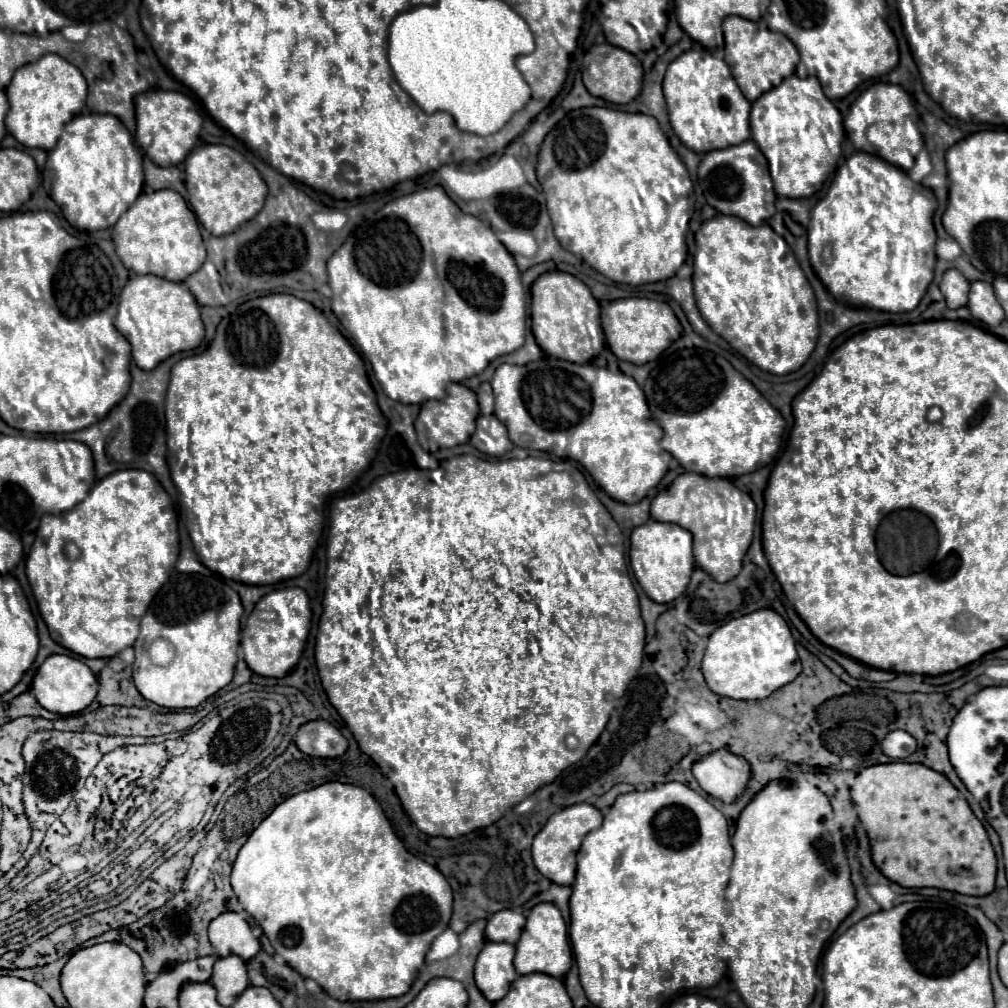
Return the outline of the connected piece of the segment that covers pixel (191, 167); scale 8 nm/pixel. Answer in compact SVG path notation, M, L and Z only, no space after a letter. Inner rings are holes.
M199 144L191 150L185 158L185 186L193 212L213 236L225 236L251 220L267 196L267 184L255 166L243 154L223 144Z

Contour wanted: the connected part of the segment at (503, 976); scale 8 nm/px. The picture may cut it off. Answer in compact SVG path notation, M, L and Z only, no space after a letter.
M487 942L477 956L475 982L489 1002L501 1000L511 982L519 976L513 966L515 946L507 942Z

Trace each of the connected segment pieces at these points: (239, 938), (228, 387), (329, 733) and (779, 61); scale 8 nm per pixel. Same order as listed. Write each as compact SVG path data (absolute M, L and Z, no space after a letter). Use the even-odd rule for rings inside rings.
M237 912L219 914L209 926L209 938L217 956L241 956L245 962L259 952L259 940L253 936L247 920Z
M269 294L243 302L235 310L235 316L227 316L219 322L217 334L209 348L203 353L179 360L171 368L171 382L165 396L165 420L167 464L171 480L178 490L179 511L187 516L187 530L195 554L209 570L221 574L223 578L255 586L277 584L281 580L295 578L309 568L315 544L323 532L327 498L339 490L345 490L369 467L387 430L387 420L377 406L375 392L367 380L361 356L313 304L291 294Z
M313 720L299 728L295 744L301 752L315 758L339 758L347 752L343 734L325 720Z
M727 16L723 20L723 34L725 34L725 62L729 64L737 86L741 88L741 92L749 102L759 98L763 92L779 86L783 78L795 74L799 52L787 36L771 32L767 26L745 20L741 16Z

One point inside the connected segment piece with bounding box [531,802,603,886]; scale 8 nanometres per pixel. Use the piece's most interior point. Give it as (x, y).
(554, 848)

